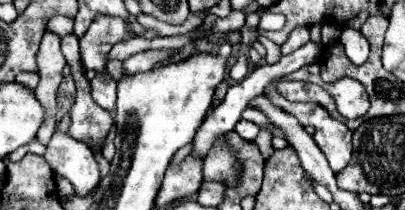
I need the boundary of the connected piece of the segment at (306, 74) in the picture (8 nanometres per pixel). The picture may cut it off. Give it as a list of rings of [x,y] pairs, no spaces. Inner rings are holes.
[[[308,65],[308,67],[302,67],[297,71],[294,71],[292,75],[286,75],[284,81],[306,81],[306,83],[316,83],[316,85],[326,85],[320,77],[320,71],[318,71],[318,65]]]

